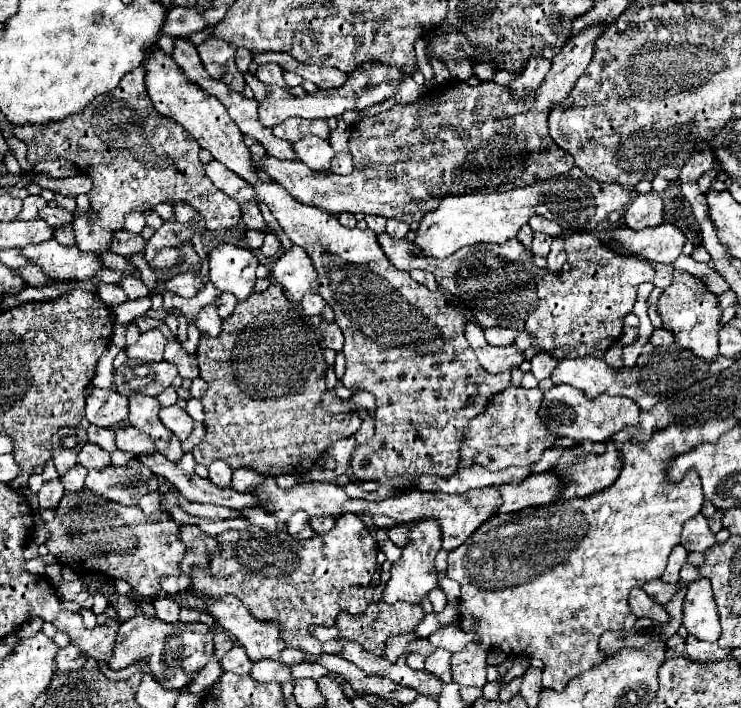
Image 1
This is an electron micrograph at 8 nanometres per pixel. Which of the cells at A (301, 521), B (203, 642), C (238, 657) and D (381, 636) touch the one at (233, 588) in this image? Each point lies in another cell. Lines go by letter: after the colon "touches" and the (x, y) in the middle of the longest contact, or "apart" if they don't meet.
A: touches (295, 537)
B: apart
C: apart
D: touches (350, 614)

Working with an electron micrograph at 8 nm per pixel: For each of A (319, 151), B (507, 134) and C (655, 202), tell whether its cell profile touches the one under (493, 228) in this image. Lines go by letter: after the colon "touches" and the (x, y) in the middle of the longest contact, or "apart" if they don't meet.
A: apart
B: touches (494, 191)
C: touches (628, 204)

